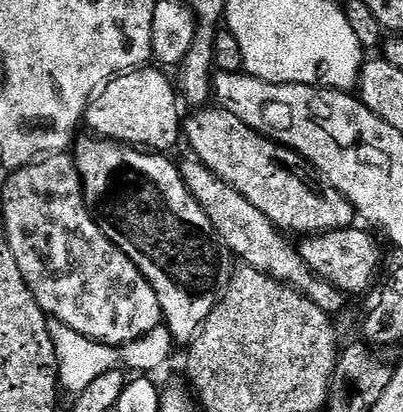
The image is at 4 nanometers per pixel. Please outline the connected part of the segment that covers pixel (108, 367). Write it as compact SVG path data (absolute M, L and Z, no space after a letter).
M55 319L49 320L49 333L57 359L57 379L60 387L64 391L66 388L69 394L87 390L87 386L91 386L91 382L95 382L95 378L99 378L104 372L111 372L125 366L121 364L149 364L152 360L165 360L169 356L170 341L165 339L166 341L161 340L158 344L153 344L154 337L152 335L142 336L139 342L124 346L97 344Z

